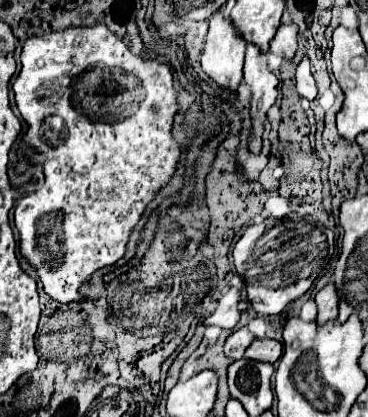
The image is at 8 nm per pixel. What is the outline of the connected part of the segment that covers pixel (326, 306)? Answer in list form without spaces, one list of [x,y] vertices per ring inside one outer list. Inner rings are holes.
[[[327,283],[321,291],[317,291],[315,303],[319,307],[317,323],[325,323],[325,321],[337,319],[337,313],[339,313],[339,297],[337,297],[337,287],[333,283]]]

